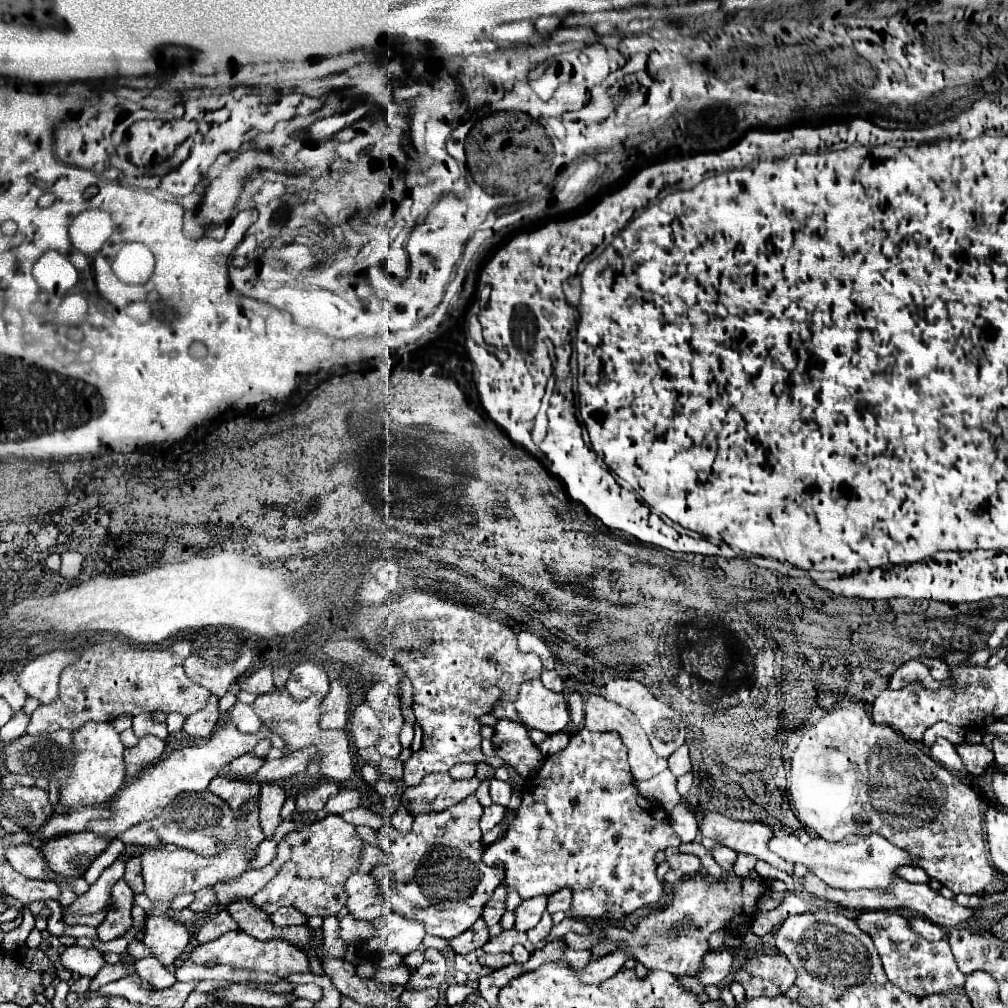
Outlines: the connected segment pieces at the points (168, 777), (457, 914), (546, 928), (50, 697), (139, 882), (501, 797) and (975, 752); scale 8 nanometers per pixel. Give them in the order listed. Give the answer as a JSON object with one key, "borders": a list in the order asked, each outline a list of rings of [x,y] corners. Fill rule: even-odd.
{"borders":[[[[225,722],[223,726],[219,726],[211,738],[199,746],[183,746],[179,750],[173,750],[167,758],[155,762],[153,766],[147,766],[137,778],[131,778],[127,782],[127,786],[123,786],[115,798],[109,802],[109,812],[111,818],[107,820],[93,820],[89,822],[89,826],[85,828],[91,834],[97,834],[99,838],[109,838],[109,842],[125,832],[129,826],[135,826],[139,822],[151,820],[155,818],[165,804],[171,802],[171,798],[175,798],[181,792],[201,792],[207,788],[207,784],[211,782],[211,778],[215,778],[231,760],[247,754],[253,750],[253,746],[257,746],[257,742],[261,742],[261,738],[269,738],[275,746],[281,746],[281,736],[277,732],[273,732],[273,726],[265,726],[261,724],[261,730],[253,732],[253,734],[243,734],[237,730],[237,726],[233,726],[231,722]]],[[[469,796],[449,810],[415,816],[409,834],[399,834],[391,824],[383,824],[375,832],[387,858],[371,868],[373,878],[381,884],[391,908],[403,916],[421,920],[427,934],[451,940],[469,930],[501,884],[501,878],[505,878],[501,866],[489,868],[481,862],[485,848],[479,830],[481,814],[483,806],[475,796]]],[[[545,912],[543,918],[541,918],[541,922],[539,922],[533,930],[527,930],[527,938],[529,938],[533,944],[539,944],[543,938],[547,938],[547,934],[551,932],[551,928],[553,928],[553,924],[551,924],[551,914]]],[[[53,650],[37,656],[21,672],[21,688],[27,692],[27,696],[37,698],[41,704],[51,704],[57,700],[59,674],[77,658],[77,650]]],[[[131,858],[127,862],[127,868],[125,868],[125,882],[131,886],[131,890],[137,894],[137,892],[143,892],[143,878],[141,878],[141,862],[139,858]]],[[[493,778],[493,780],[489,782],[489,786],[491,786],[491,798],[493,798],[493,802],[495,802],[495,804],[501,804],[501,806],[507,806],[507,804],[509,804],[509,798],[511,798],[511,794],[513,794],[511,784]]],[[[961,742],[961,744],[957,744],[957,754],[961,756],[961,760],[965,764],[965,770],[971,776],[981,776],[983,770],[995,762],[993,752],[987,750],[983,744]]]]}

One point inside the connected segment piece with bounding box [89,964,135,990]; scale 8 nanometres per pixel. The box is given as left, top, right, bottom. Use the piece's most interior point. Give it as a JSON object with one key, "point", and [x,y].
{"point":[110,972]}

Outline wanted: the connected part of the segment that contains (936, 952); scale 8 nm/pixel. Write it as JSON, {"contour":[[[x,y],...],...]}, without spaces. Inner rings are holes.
{"contour":[[[867,910],[859,914],[855,922],[875,942],[875,948],[883,962],[883,970],[895,986],[915,996],[947,992],[951,1002],[957,1000],[957,990],[963,988],[965,974],[959,972],[945,938],[939,942],[925,942],[917,932],[909,928],[909,922],[905,922],[905,918],[893,910]]]}

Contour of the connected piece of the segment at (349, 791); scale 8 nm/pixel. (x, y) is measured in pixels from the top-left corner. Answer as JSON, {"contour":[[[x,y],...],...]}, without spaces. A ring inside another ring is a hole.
{"contour":[[[341,788],[337,796],[333,796],[327,806],[325,812],[327,814],[343,814],[347,810],[353,810],[359,806],[359,792],[353,788]]]}

